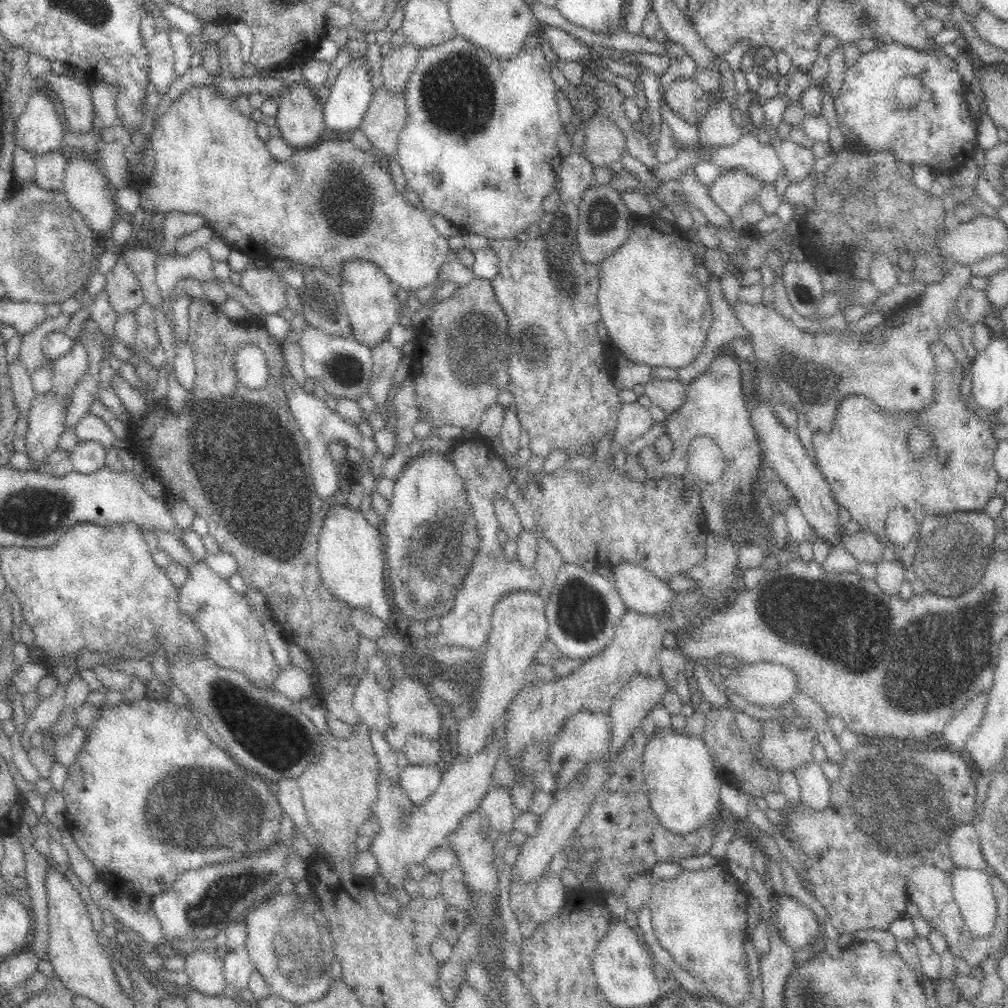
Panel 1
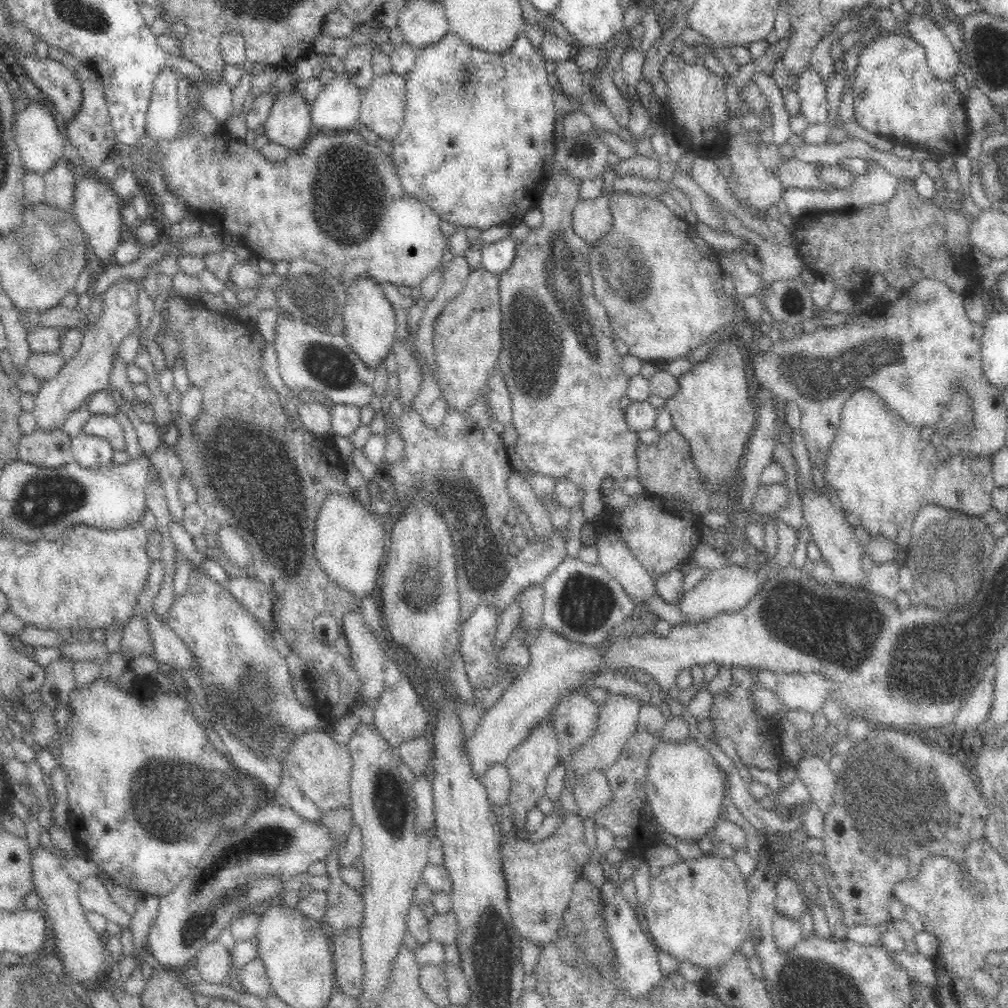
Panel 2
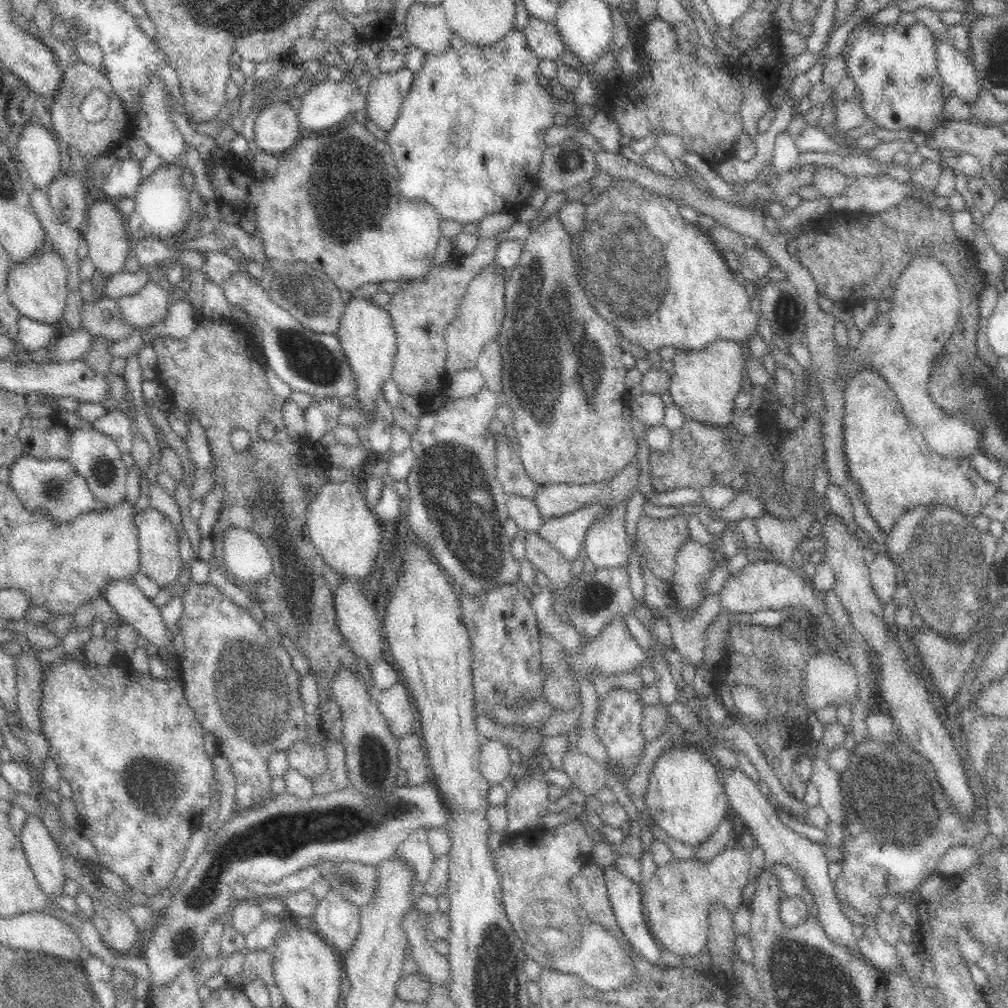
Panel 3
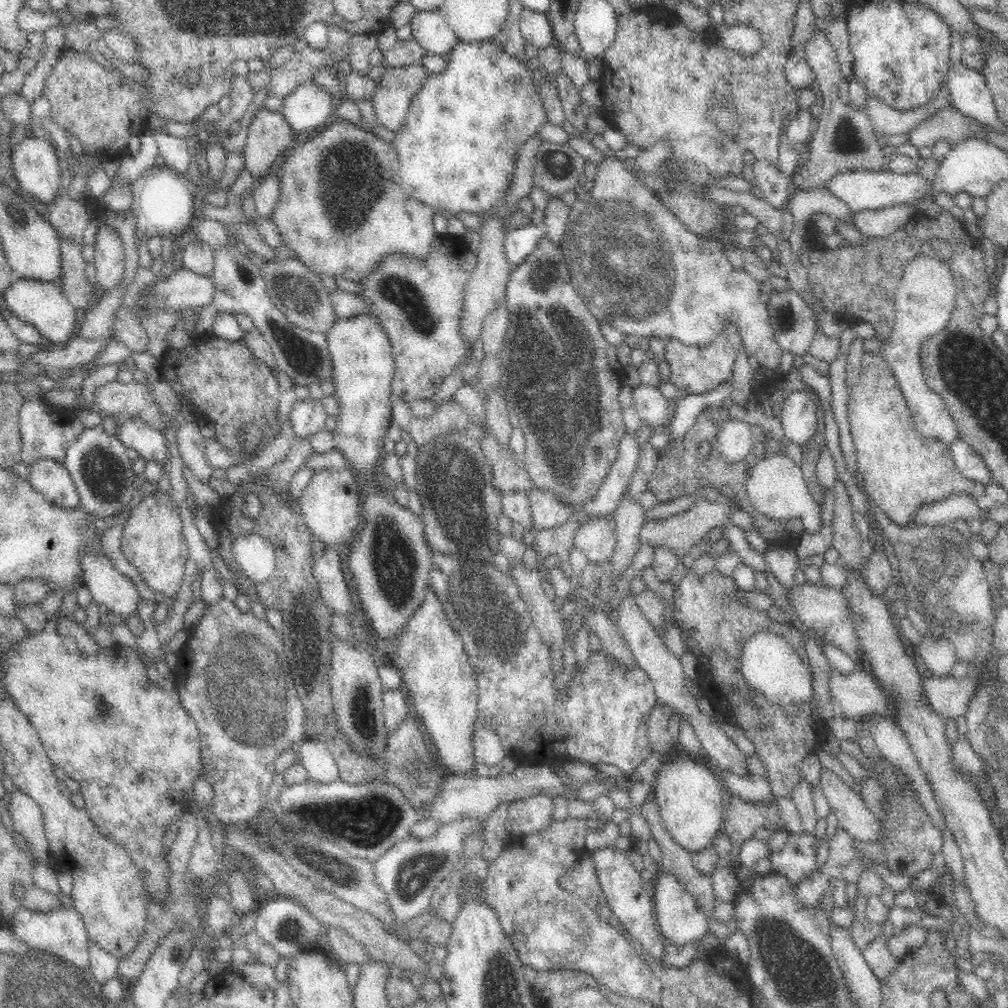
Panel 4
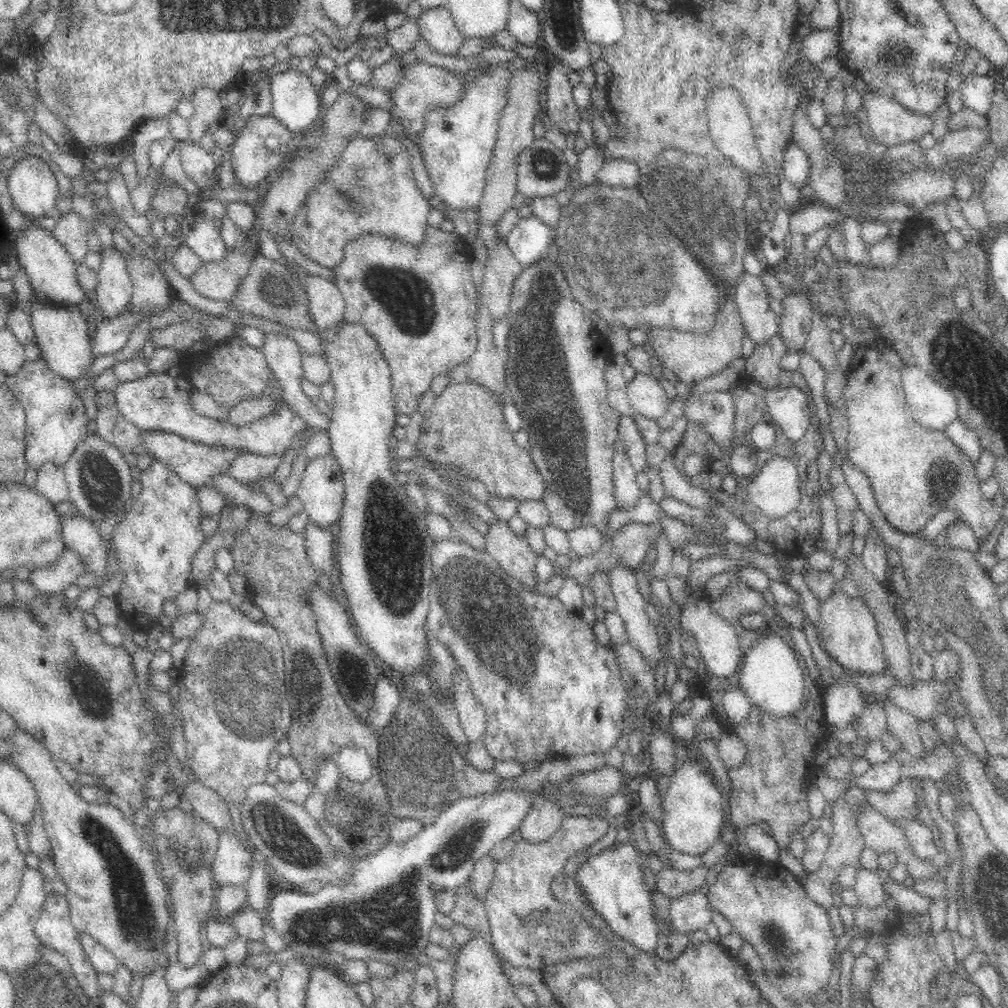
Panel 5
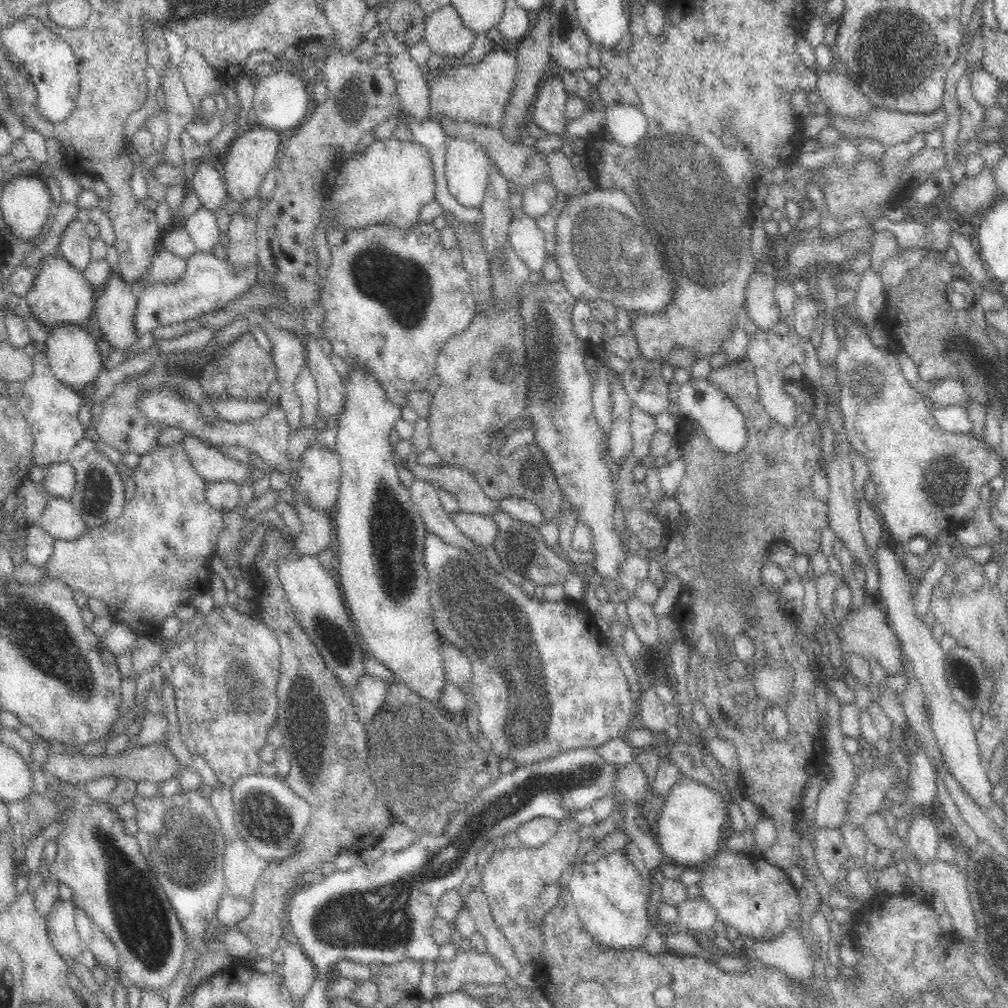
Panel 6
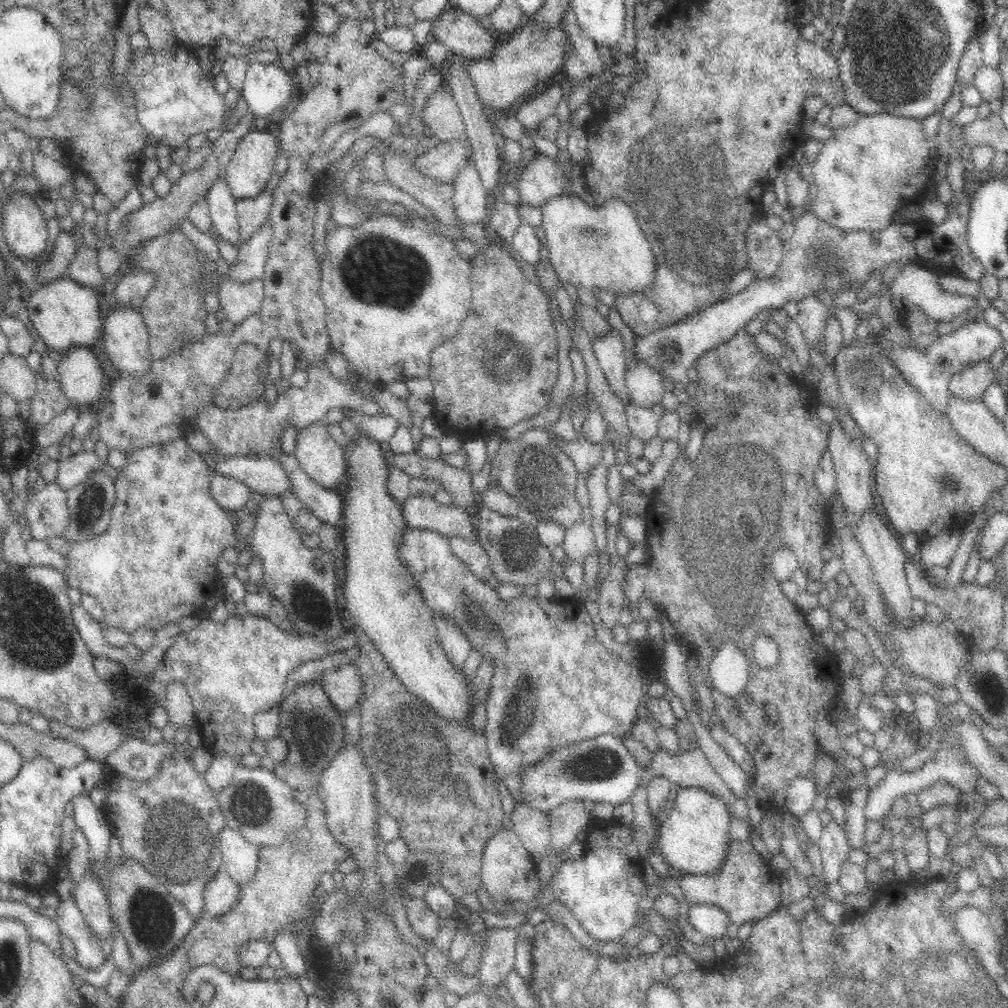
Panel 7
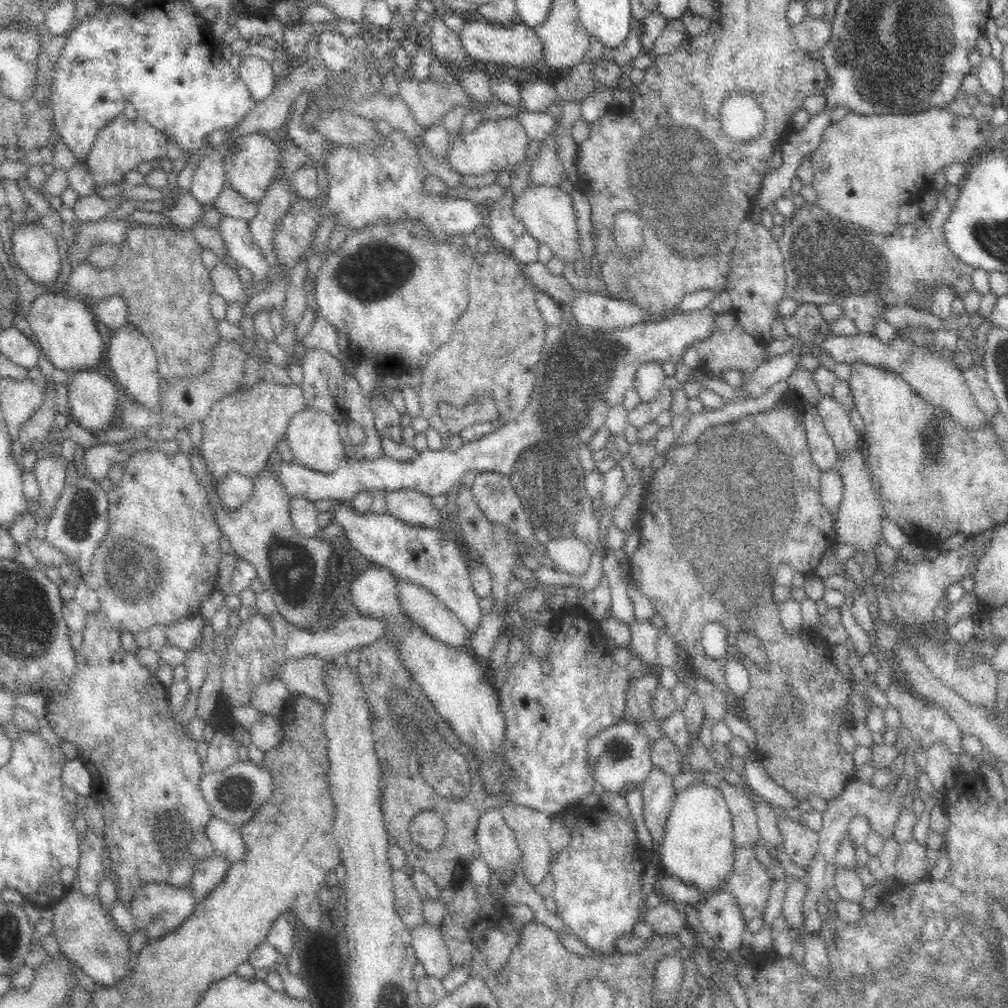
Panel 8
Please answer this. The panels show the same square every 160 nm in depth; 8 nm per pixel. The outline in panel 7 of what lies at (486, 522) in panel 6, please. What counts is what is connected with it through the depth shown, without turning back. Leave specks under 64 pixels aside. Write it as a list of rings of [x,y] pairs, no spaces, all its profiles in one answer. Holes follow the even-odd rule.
[[[410,497],[402,507],[403,517],[410,529],[431,530],[442,536],[461,536],[472,541],[477,538],[477,530],[469,510],[443,505],[435,497]]]

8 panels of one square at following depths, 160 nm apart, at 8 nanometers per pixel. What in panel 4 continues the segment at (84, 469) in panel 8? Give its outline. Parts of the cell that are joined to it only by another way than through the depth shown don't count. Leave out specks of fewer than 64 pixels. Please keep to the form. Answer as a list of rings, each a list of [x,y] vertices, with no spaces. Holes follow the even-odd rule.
[[[42,459],[31,464],[28,469],[26,481],[46,501],[68,510],[79,506],[78,489],[60,461]]]

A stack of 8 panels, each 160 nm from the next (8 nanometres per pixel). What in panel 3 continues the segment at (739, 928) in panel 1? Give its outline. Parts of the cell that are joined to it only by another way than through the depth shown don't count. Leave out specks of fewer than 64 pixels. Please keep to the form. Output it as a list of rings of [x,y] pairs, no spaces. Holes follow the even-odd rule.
[[[743,847],[726,848],[714,858],[710,858],[710,860],[700,860],[696,856],[685,860],[674,858],[672,862],[658,867],[641,890],[646,922],[656,944],[672,954],[683,956],[685,959],[698,957],[698,955],[702,954],[709,938],[710,912],[714,912],[716,908],[725,908],[731,917],[736,914],[738,908],[743,904],[742,891],[745,889],[746,876],[750,868],[748,855]]]

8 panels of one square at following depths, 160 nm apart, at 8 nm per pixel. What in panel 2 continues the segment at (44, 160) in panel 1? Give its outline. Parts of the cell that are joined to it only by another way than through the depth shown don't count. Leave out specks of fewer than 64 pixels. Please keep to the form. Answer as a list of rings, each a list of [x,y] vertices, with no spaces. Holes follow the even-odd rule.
[[[65,157],[56,160],[56,164],[46,170],[43,176],[45,202],[59,209],[72,209],[72,190],[74,190],[74,176],[70,171],[71,162]]]

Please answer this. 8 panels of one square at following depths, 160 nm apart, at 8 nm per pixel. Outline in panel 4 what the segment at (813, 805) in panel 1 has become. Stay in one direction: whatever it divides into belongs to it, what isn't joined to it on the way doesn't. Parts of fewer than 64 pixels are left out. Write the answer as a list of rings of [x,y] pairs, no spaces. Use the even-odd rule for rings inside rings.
[[[822,766],[820,770],[820,787],[831,812],[836,816],[837,824],[853,840],[862,842],[876,842],[881,834],[880,822],[873,816],[873,813],[865,806],[861,797],[849,785],[846,785],[840,776]]]

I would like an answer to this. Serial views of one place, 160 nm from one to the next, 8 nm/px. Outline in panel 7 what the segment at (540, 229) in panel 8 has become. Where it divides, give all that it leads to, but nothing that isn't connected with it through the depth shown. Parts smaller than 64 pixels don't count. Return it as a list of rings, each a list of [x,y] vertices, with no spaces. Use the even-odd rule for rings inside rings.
[[[575,194],[560,195],[548,201],[541,211],[549,259],[560,282],[593,293],[595,289],[611,291],[617,298],[652,290],[656,261],[651,244],[642,234],[636,214],[621,198],[616,196],[602,206],[590,206]],[[584,230],[592,230],[592,238],[582,239]]]

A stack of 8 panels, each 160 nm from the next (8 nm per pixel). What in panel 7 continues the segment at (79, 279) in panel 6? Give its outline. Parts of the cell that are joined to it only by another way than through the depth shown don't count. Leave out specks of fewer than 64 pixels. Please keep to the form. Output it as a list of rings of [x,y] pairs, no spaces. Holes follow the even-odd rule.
[[[69,276],[36,288],[30,295],[27,308],[34,329],[55,355],[71,347],[92,348],[100,336],[102,322],[97,290],[76,283]]]

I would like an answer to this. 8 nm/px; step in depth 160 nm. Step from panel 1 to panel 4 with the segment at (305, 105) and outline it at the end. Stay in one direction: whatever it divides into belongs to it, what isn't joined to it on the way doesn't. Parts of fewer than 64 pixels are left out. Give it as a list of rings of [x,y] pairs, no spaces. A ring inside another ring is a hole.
[[[257,108],[247,125],[245,167],[259,180],[273,171],[272,164],[282,152],[291,150],[294,132],[281,112],[264,108]]]

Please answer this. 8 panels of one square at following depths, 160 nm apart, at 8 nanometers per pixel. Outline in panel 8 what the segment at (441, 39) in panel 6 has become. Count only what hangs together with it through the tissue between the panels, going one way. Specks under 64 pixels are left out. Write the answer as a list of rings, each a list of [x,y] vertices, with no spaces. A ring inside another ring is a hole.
[[[463,19],[457,35],[466,56],[476,65],[495,66],[500,64],[508,65],[511,68],[526,68],[526,66],[536,66],[536,62],[540,62],[540,58],[542,58],[540,39],[532,31],[532,27],[523,22],[500,28],[497,24],[493,25],[485,21],[481,22],[481,20],[466,21]]]

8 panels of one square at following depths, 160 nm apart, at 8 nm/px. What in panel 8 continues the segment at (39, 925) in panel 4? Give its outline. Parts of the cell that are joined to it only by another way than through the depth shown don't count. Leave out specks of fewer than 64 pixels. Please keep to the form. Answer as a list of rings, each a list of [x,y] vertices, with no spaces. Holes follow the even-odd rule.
[[[74,888],[56,903],[53,913],[52,934],[60,950],[93,982],[103,984],[104,988],[116,986],[124,976],[132,972],[132,961],[128,963],[128,939],[116,929],[112,917],[106,914],[101,904],[93,904],[93,900],[85,898]]]

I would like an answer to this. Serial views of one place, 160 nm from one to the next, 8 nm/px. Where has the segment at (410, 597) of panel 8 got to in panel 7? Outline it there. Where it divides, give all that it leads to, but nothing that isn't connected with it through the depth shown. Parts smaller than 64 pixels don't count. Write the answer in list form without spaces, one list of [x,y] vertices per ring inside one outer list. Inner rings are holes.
[[[433,617],[433,620],[435,621],[439,643],[446,653],[448,661],[456,669],[462,670],[471,651],[470,643],[466,641],[466,637],[462,635],[460,628],[452,619]]]

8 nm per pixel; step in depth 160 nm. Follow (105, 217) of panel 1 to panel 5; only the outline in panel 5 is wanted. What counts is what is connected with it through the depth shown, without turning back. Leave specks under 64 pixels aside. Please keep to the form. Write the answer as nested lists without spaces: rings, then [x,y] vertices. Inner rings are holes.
[[[114,246],[110,249],[104,247],[100,253],[96,305],[100,307],[105,320],[110,320],[126,311],[133,289],[124,255]]]

